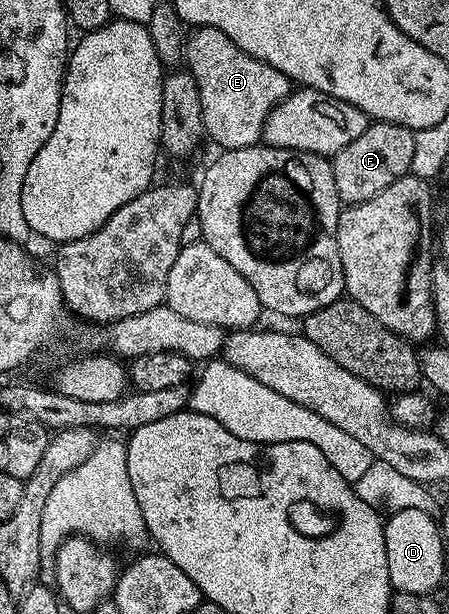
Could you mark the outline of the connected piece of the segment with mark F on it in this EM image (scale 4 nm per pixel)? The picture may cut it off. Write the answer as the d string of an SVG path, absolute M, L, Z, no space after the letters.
M372 121L365 128L365 132L361 132L361 136L353 140L353 144L345 144L341 152L334 154L330 163L340 203L354 204L369 200L377 196L377 192L385 192L389 184L410 174L414 134L414 130L392 122Z

